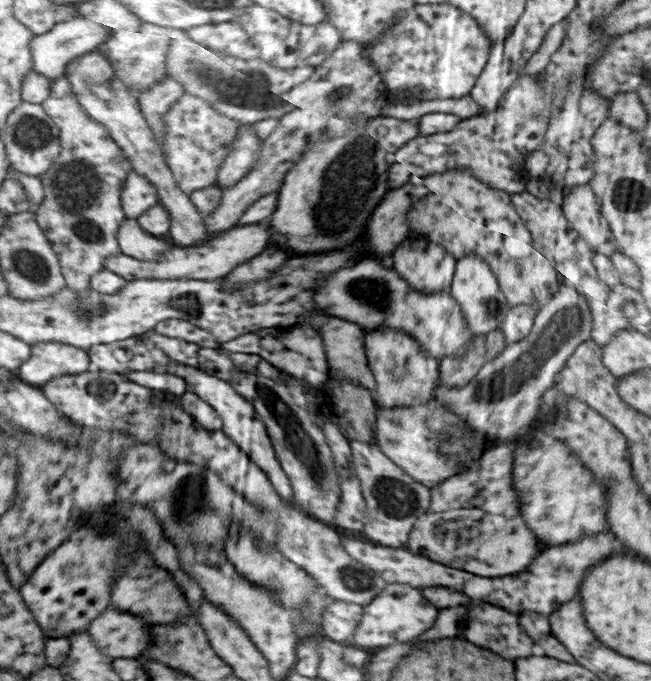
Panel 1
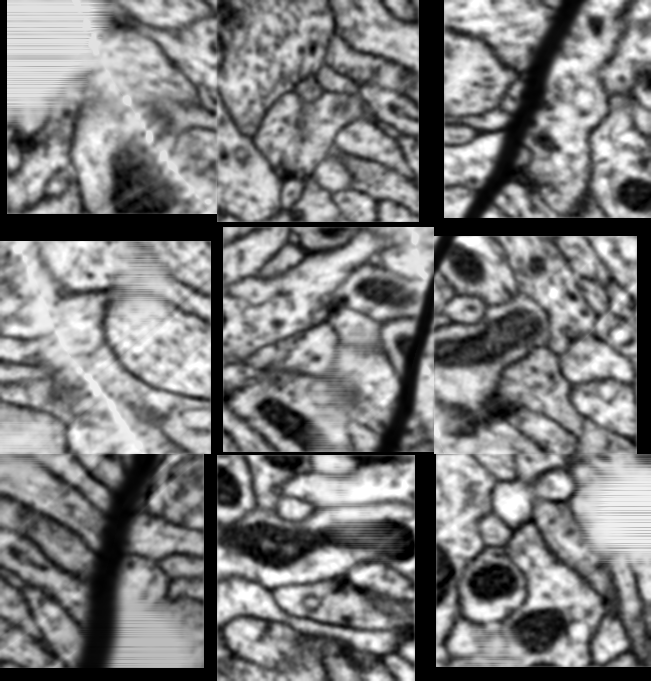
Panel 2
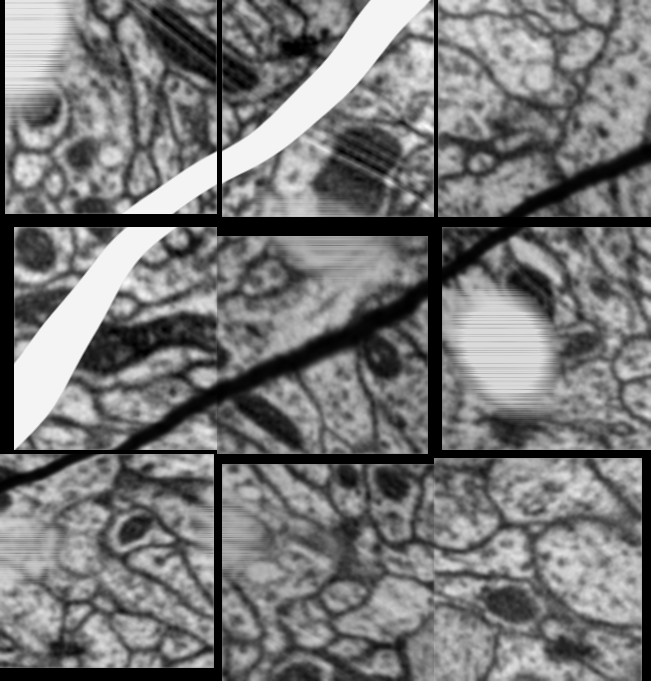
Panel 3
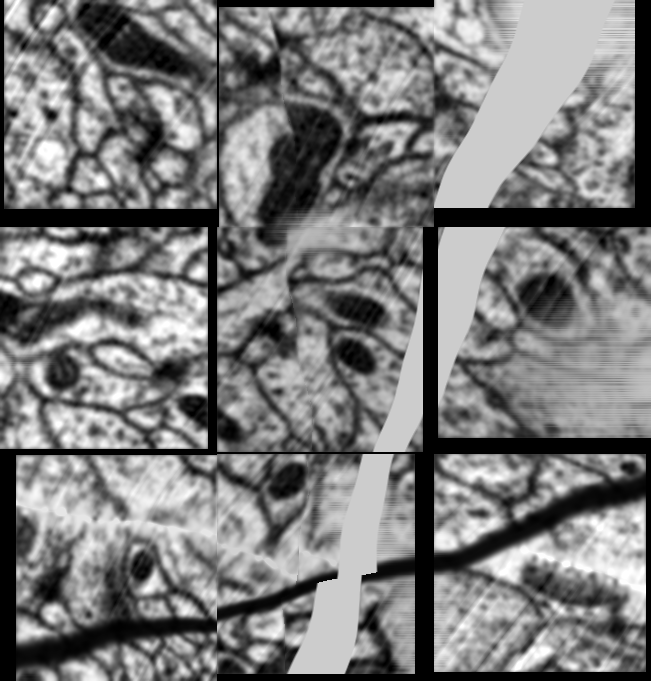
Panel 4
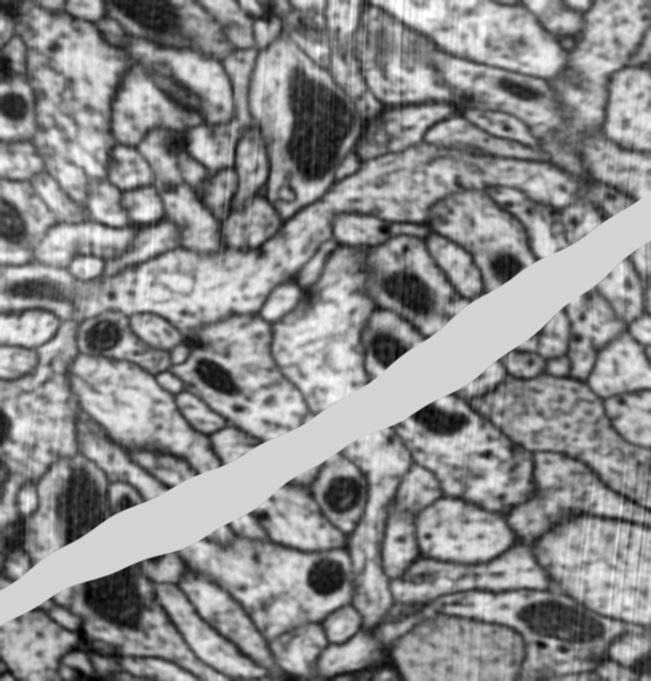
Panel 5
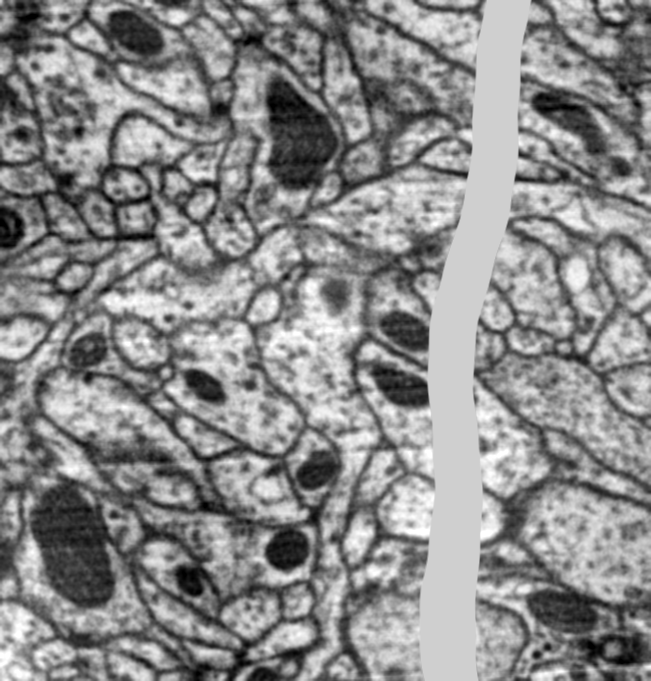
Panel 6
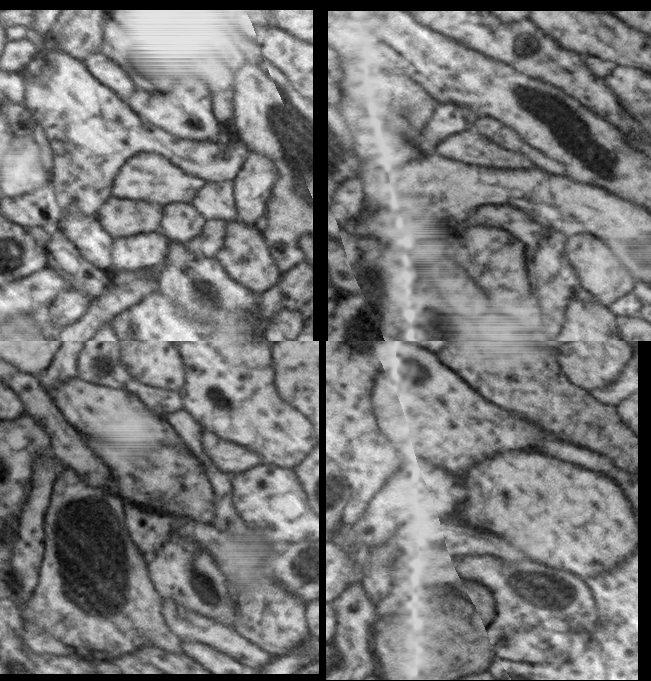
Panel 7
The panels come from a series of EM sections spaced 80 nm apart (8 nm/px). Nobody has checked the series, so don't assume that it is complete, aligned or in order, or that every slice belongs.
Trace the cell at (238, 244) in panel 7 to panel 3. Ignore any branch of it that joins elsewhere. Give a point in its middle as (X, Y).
(271, 274)

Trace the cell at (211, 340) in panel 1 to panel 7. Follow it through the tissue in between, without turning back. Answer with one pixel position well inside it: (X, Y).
(149, 357)

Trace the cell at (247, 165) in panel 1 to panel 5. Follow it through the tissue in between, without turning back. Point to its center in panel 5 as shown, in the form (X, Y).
(200, 72)

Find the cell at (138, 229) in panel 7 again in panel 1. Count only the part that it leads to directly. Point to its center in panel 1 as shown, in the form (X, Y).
(140, 193)

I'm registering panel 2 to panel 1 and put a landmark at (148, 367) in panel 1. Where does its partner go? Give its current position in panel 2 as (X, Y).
(340, 620)

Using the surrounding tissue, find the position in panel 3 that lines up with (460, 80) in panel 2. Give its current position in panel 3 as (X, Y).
(474, 99)

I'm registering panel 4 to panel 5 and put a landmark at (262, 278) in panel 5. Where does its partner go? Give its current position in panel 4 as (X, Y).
(235, 318)

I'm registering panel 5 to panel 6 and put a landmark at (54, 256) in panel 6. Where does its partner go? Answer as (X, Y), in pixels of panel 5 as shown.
(61, 246)

